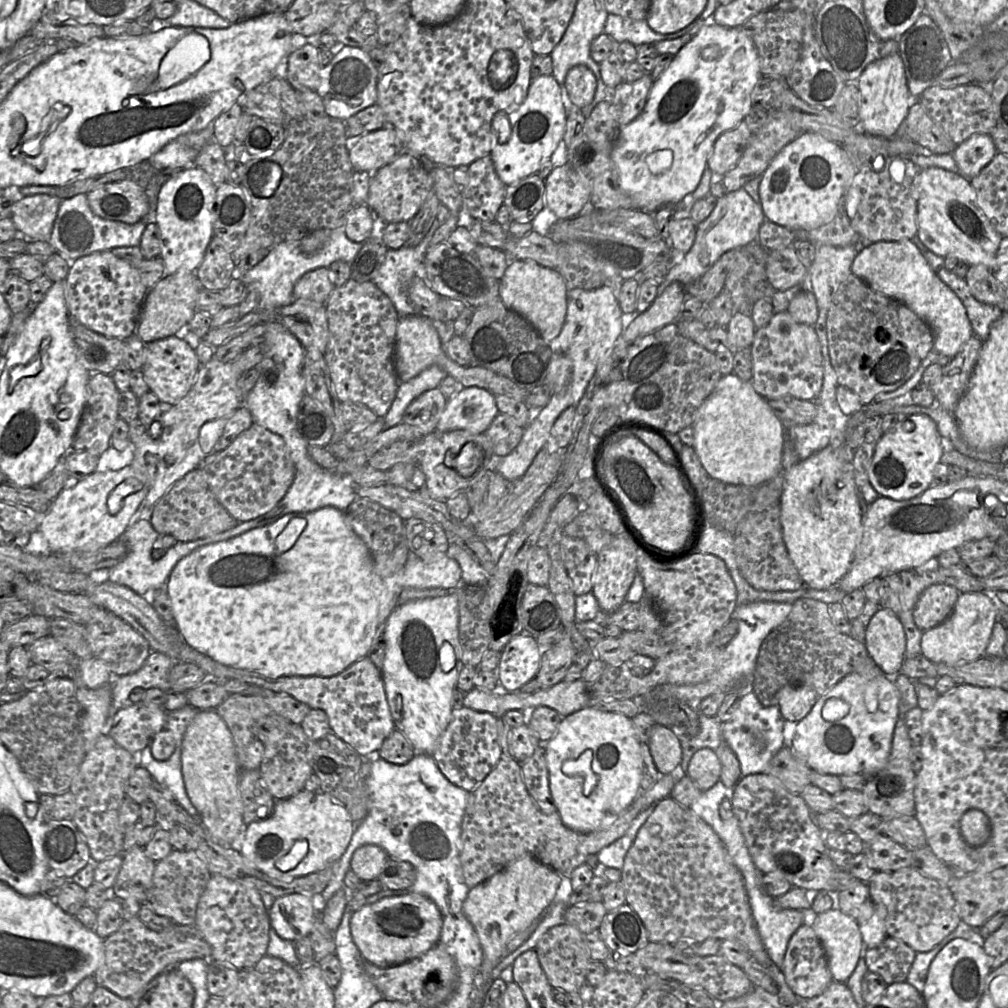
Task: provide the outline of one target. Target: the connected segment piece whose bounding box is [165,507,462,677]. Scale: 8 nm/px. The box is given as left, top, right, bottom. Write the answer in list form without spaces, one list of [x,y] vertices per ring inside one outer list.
[[[324,507],[308,513],[290,513],[270,525],[251,529],[234,538],[196,549],[176,564],[165,584],[165,590],[171,601],[174,626],[183,641],[214,661],[234,668],[258,670],[271,677],[331,677],[341,673],[357,660],[366,657],[374,638],[378,634],[378,628],[384,628],[387,617],[398,606],[397,598],[404,589],[441,588],[454,590],[461,583],[461,569],[454,559],[445,555],[436,561],[424,562],[410,551],[400,571],[389,577],[380,577],[374,571],[369,549],[348,526],[344,513],[332,507]]]

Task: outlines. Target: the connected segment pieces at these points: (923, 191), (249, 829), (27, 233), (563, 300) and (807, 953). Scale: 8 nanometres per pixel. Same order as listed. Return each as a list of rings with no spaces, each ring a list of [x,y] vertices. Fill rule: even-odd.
[[[929,167],[920,172],[917,206],[917,237],[932,252],[943,257],[951,256],[969,266],[984,264],[993,270],[1002,236],[992,227],[979,205],[975,189],[966,177],[938,167]]]
[[[302,790],[283,800],[277,800],[272,814],[263,821],[247,825],[241,854],[258,870],[271,878],[289,882],[328,866],[333,866],[349,846],[355,825],[347,808],[330,795]]]
[[[26,195],[13,205],[11,220],[18,235],[28,240],[50,241],[61,199],[55,195]]]
[[[510,260],[500,279],[499,297],[505,306],[526,318],[547,342],[561,332],[567,312],[567,285],[556,269],[543,267],[532,260]]]
[[[802,924],[791,936],[781,971],[787,985],[799,999],[807,1000],[820,995],[833,981],[827,956],[813,926]]]

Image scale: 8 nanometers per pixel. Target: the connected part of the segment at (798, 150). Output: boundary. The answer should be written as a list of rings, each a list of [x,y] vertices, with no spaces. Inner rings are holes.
[[[801,131],[771,161],[759,185],[759,196],[767,220],[793,230],[818,228],[833,220],[838,205],[852,185],[856,166],[846,150],[821,134]]]

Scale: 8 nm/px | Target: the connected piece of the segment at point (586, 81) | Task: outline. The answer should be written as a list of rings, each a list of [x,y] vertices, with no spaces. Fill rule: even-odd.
[[[577,65],[567,73],[565,88],[571,102],[581,108],[593,101],[597,88],[597,80],[588,67]]]

